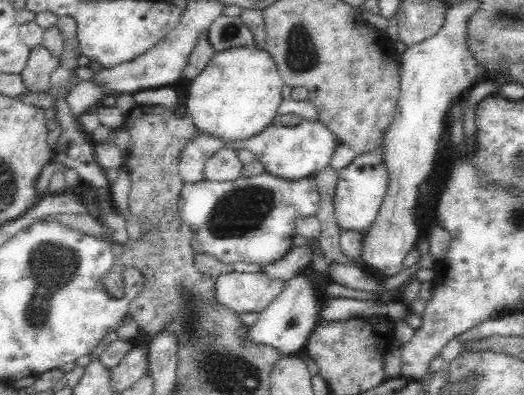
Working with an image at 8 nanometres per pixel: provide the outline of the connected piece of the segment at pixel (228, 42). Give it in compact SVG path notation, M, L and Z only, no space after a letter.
M219 16L206 30L214 53L238 47L254 47L250 29L240 17Z

